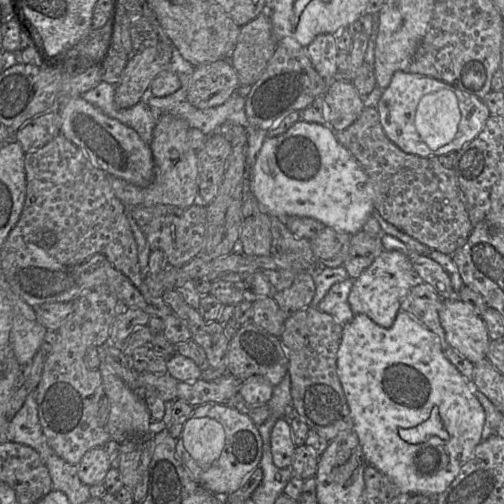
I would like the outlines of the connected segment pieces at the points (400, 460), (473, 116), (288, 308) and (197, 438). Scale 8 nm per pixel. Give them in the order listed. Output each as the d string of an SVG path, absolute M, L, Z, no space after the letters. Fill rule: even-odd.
M400 310L397 313L394 323L390 328L384 328L377 325L364 314L355 315L350 322L345 324L343 326L341 343L337 353L337 373L354 423L353 431L358 437L367 463L388 476L403 492L407 494L422 494L429 497L436 497L442 494L458 476L462 466L469 460L475 447L490 434L495 434L494 431L489 431L486 428L485 411L482 405L472 393L469 387L469 381L466 380L466 378L445 356L439 338L404 311ZM431 415L439 416L439 421L441 421L442 426L449 434L448 440L442 440L438 436L431 436L422 443L408 444L400 437L400 429L416 427L428 420Z
M396 71L377 106L387 137L403 152L420 157L440 157L457 152L471 142L491 116L486 104L474 95L432 77Z
M300 272L289 288L275 292L273 298L288 318L310 306L315 292L313 272Z
M190 417L181 438L186 450L202 468L209 468L219 458L226 439L223 426L209 417Z

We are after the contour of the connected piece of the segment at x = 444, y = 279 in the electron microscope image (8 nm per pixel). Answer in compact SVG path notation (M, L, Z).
M413 254L411 261L418 279L432 286L438 296L443 300L454 297L450 277L439 263L426 255L419 254Z

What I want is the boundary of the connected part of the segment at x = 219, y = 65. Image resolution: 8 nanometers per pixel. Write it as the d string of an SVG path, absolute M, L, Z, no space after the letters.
M228 59L195 66L188 101L199 108L217 107L240 90L239 76Z

